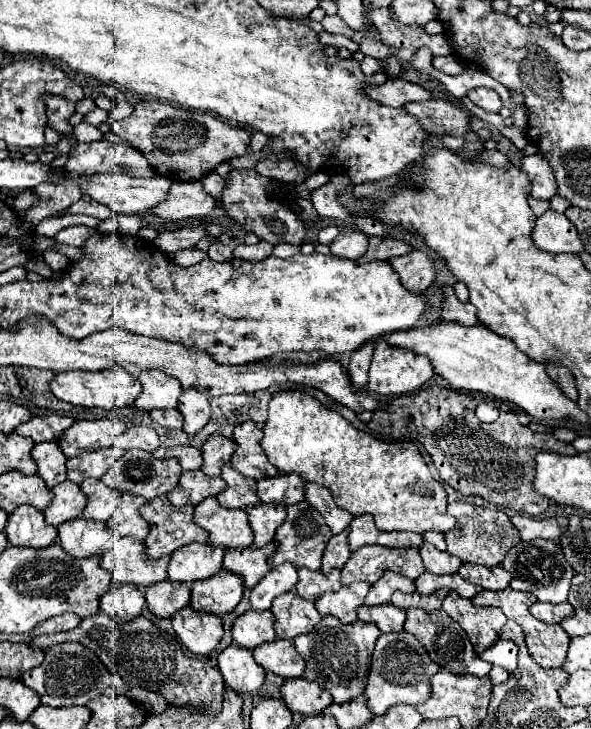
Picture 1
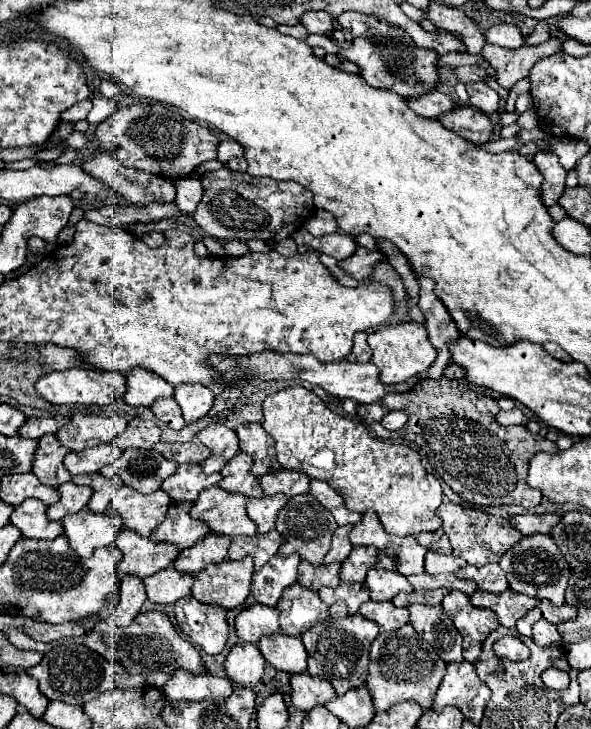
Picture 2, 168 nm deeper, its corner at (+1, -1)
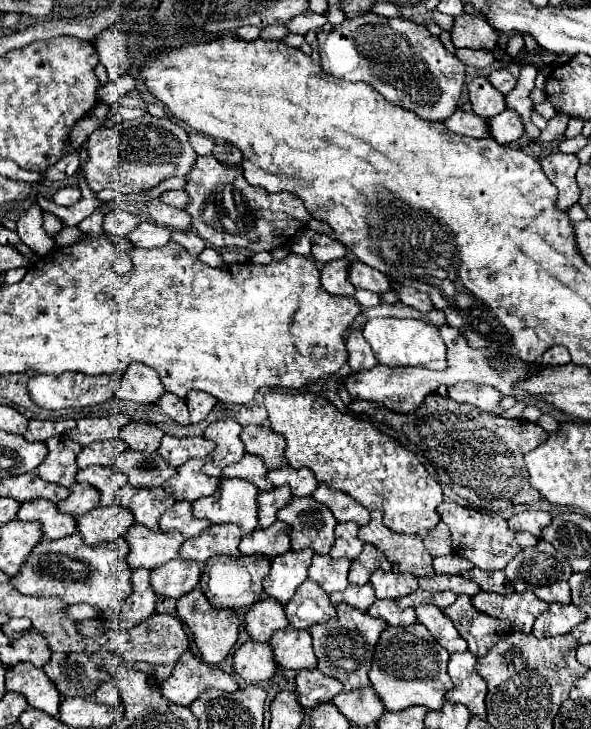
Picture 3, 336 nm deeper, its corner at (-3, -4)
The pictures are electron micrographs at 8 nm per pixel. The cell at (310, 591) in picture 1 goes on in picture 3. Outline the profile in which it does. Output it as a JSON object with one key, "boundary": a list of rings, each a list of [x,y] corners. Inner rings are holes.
{"boundary":[[[314,555],[308,569],[308,579],[318,583],[326,593],[344,591],[348,587],[348,559],[332,559],[328,555]]]}

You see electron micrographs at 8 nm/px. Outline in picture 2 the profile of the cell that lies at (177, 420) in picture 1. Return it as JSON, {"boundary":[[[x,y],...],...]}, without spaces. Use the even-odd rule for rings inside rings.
{"boundary":[[[160,398],[152,404],[152,412],[158,420],[162,420],[166,426],[180,430],[184,426],[184,418],[182,418],[182,410],[178,406],[178,402],[174,398]]]}

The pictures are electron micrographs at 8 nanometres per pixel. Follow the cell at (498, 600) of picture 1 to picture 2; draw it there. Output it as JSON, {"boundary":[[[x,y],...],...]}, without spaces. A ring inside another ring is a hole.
{"boundary":[[[508,588],[502,594],[476,590],[476,594],[470,596],[470,604],[480,606],[480,608],[490,608],[492,612],[496,612],[498,622],[502,626],[514,628],[516,620],[520,620],[528,610],[538,606],[538,600],[530,598],[530,596],[524,596],[524,594],[518,594],[518,592]]]}

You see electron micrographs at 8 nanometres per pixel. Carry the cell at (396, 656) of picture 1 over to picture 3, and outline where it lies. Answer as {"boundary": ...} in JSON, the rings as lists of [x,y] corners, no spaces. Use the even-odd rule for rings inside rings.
{"boundary":[[[422,623],[408,627],[388,627],[376,643],[370,669],[370,685],[392,713],[412,705],[424,705],[430,711],[440,711],[444,705],[444,693],[452,687],[446,671],[448,657],[448,651],[432,639]]]}

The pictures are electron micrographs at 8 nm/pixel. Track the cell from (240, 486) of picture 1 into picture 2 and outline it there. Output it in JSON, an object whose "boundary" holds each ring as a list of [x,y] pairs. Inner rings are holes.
{"boundary":[[[238,452],[224,468],[222,468],[222,480],[220,480],[220,488],[230,490],[230,492],[242,492],[244,496],[252,498],[252,496],[262,496],[262,488],[256,476],[252,476],[250,472],[252,468],[252,458],[244,452]]]}

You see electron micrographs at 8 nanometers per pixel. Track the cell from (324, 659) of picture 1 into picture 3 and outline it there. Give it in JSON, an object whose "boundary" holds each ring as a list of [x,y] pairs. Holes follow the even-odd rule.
{"boundary":[[[348,603],[336,605],[336,619],[320,625],[312,625],[308,631],[314,641],[314,653],[318,657],[318,669],[334,679],[338,679],[346,691],[368,687],[368,673],[370,673],[370,661],[374,653],[374,645],[380,637],[380,633],[388,627],[386,621],[380,621],[376,617],[370,617],[368,613],[362,613],[354,609]]]}

